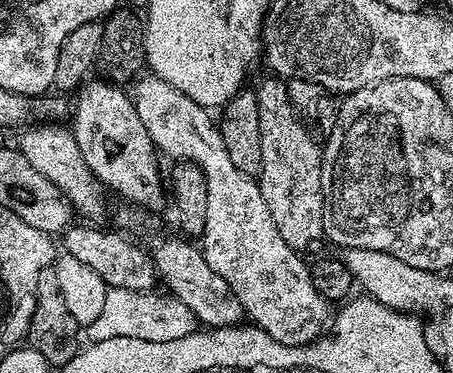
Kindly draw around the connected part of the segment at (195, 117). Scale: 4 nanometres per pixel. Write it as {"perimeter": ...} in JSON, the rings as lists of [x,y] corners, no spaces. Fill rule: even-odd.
{"perimeter":[[[153,74],[143,75],[133,88],[132,99],[136,114],[140,114],[140,122],[144,122],[144,130],[148,130],[157,151],[163,157],[171,156],[171,161],[190,160],[200,166],[204,182],[208,182],[208,210],[204,234],[200,237],[200,247],[208,266],[212,266],[212,270],[216,270],[216,274],[220,274],[220,278],[228,282],[232,294],[236,294],[242,304],[243,313],[273,340],[287,344],[290,348],[317,340],[327,331],[328,321],[332,316],[331,305],[320,294],[316,294],[307,261],[302,261],[298,257],[301,255],[290,248],[284,238],[280,238],[280,230],[276,230],[276,222],[272,222],[272,214],[268,214],[268,206],[264,202],[264,194],[257,179],[238,170],[231,161],[231,155],[224,146],[222,131],[213,119],[210,121],[211,113],[192,102],[192,98],[188,98],[180,90],[176,90],[176,86]]]}

